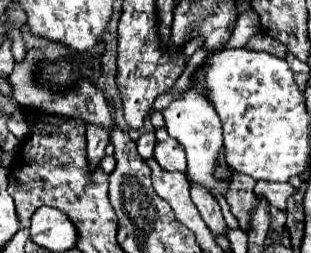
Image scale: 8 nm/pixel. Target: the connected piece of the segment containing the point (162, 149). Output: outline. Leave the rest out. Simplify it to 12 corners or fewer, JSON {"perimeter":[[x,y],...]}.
{"perimeter":[[165,127],[155,131],[155,159],[167,171],[185,169],[185,153]]}

